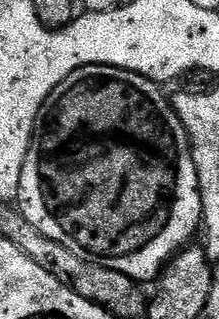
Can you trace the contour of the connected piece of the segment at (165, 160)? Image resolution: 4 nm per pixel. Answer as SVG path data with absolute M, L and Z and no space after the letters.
M82 66L72 72L44 100L34 125L34 135L28 148L28 156L24 160L24 168L20 172L20 188L16 199L16 208L48 240L56 240L56 244L64 244L68 252L76 252L89 262L100 264L104 268L112 268L116 272L124 272L124 276L134 279L139 284L149 283L157 279L163 266L178 253L195 241L194 233L199 233L203 225L202 193L198 183L198 169L194 163L194 151L190 149L190 135L178 119L171 99L162 95L163 87L159 83L148 80L136 72L128 72L115 66Z

